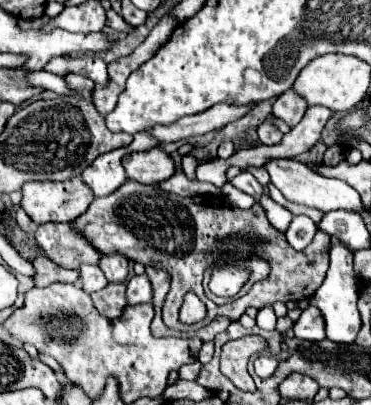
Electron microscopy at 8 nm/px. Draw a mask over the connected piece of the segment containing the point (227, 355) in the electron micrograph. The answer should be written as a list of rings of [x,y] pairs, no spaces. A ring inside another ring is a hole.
[[[243,336],[239,340],[231,340],[221,348],[221,372],[231,380],[231,356],[253,356],[253,352],[263,352],[267,342],[261,336]]]

